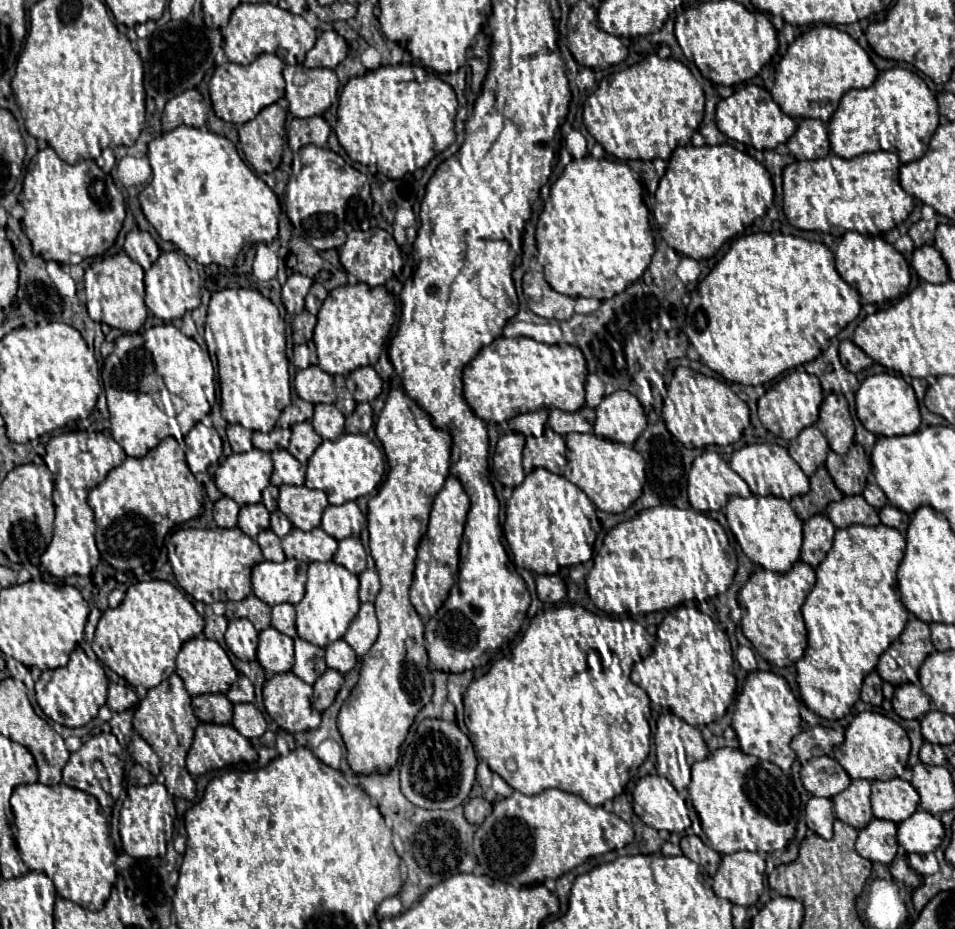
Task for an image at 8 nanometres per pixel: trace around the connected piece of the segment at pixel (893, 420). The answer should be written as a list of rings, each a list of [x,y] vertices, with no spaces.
[[[890,373],[872,375],[860,385],[856,391],[856,415],[870,433],[882,437],[916,433],[920,427],[920,411],[912,385],[908,385],[900,375]]]

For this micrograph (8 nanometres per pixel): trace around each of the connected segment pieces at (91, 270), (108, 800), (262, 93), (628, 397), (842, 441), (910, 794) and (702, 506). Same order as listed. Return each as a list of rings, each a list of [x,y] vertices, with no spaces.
[[[126,253],[96,259],[84,273],[84,285],[88,299],[86,307],[94,321],[108,323],[124,333],[140,331],[148,317],[148,309],[144,305],[144,271],[136,261],[132,261]]]
[[[102,733],[86,741],[76,753],[70,755],[66,767],[62,769],[62,781],[68,787],[80,789],[88,795],[94,795],[102,807],[112,807],[122,791],[124,765],[122,765],[122,747],[112,733]]]
[[[260,55],[250,65],[236,65],[236,63],[224,63],[216,67],[212,79],[210,79],[210,99],[216,117],[234,123],[244,125],[246,121],[252,121],[264,107],[276,103],[284,97],[284,63],[276,55]]]
[[[628,391],[606,395],[596,407],[594,435],[614,443],[632,445],[646,429],[646,415],[640,401]]]
[[[842,393],[826,395],[816,427],[824,433],[832,451],[840,455],[848,453],[848,449],[854,445],[854,421]]]
[[[904,779],[874,781],[872,783],[872,811],[878,819],[888,819],[900,823],[916,813],[920,805],[920,795]]]
[[[704,451],[694,459],[688,475],[688,501],[696,511],[718,511],[734,495],[750,497],[752,493],[716,451]]]

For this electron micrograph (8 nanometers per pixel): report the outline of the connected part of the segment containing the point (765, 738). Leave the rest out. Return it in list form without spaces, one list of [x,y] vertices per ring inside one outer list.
[[[770,671],[750,673],[742,693],[736,699],[736,711],[732,717],[732,727],[740,741],[740,749],[748,755],[772,761],[784,773],[790,773],[790,765],[796,759],[796,753],[790,747],[792,737],[802,731],[802,719],[798,713],[798,701],[792,695],[784,677]]]

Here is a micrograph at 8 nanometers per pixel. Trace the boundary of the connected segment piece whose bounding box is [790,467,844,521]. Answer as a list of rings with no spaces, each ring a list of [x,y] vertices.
[[[820,467],[812,477],[810,477],[810,491],[802,497],[794,497],[790,501],[792,509],[796,511],[796,515],[806,521],[814,515],[824,513],[824,509],[828,507],[828,503],[832,501],[840,501],[844,495],[836,489],[832,477],[828,475],[826,467]]]

